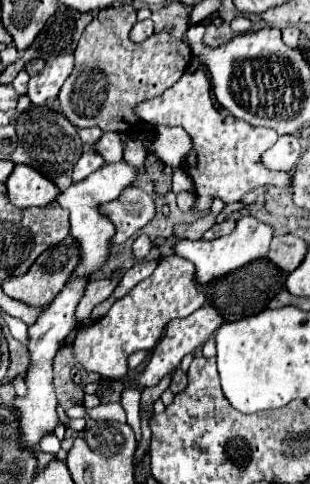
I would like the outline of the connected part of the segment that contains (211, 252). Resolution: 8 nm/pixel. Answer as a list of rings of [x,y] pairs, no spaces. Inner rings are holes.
[[[241,217],[231,235],[225,235],[225,237],[219,237],[219,239],[213,239],[213,241],[181,239],[173,245],[173,253],[191,261],[195,265],[195,275],[193,275],[195,285],[205,285],[215,275],[227,275],[227,273],[243,267],[249,261],[265,257],[267,251],[269,251],[269,243],[273,239],[273,231],[275,229],[271,225],[265,225],[265,223],[257,221],[255,217]]]

